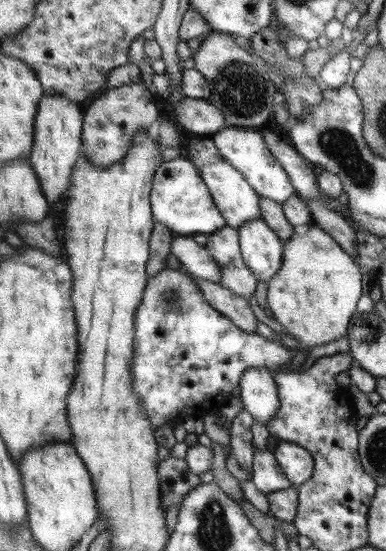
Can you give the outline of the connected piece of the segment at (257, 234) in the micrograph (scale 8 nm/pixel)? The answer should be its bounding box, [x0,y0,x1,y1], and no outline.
[237,219,284,281]

